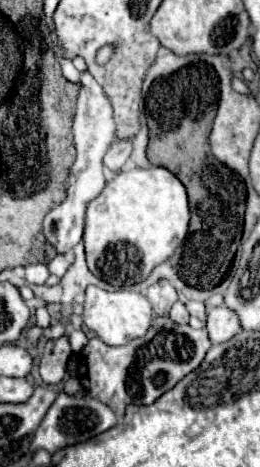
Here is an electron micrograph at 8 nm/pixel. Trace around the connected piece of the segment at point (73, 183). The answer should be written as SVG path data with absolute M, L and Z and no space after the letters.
M85 71L81 75L81 91L77 101L75 121L73 121L73 135L77 147L77 161L71 167L67 199L51 209L43 221L45 239L57 249L57 253L69 253L83 235L83 221L85 221L85 207L93 201L105 187L105 171L103 171L103 155L115 139L115 121L113 121L113 107L101 85Z

